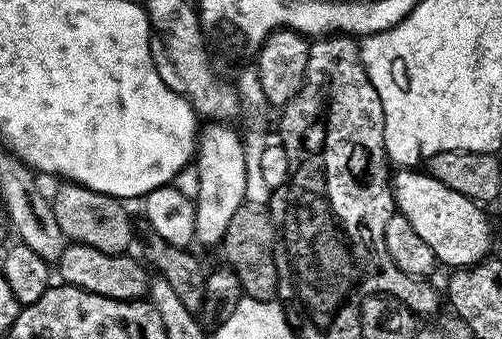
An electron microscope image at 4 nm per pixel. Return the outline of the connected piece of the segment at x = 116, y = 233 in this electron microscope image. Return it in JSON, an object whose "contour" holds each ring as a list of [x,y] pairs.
{"contour":[[[76,183],[62,184],[57,194],[52,194],[56,222],[69,243],[95,247],[95,251],[103,251],[107,255],[116,253],[128,254],[129,244],[133,241],[133,221],[125,210],[124,200],[88,189]]]}

